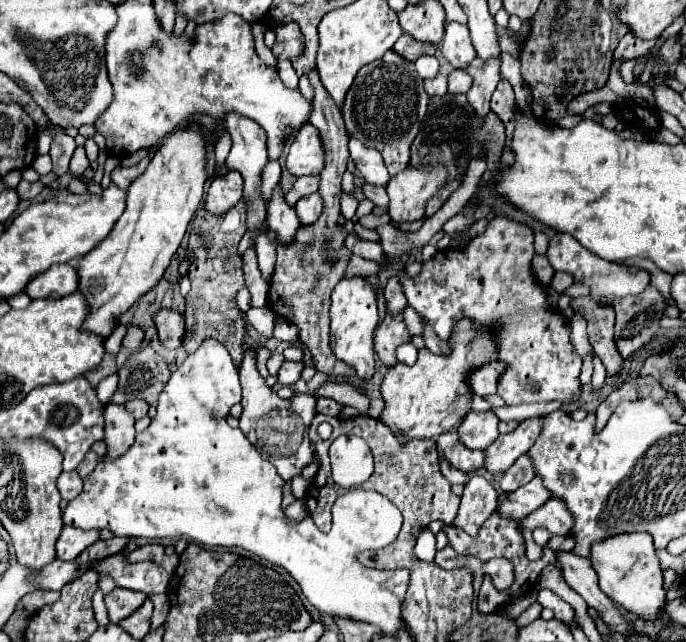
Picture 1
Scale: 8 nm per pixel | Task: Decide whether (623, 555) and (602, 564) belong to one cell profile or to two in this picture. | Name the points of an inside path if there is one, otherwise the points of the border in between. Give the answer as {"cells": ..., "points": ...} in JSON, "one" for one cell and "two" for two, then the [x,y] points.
{"cells":"one","points":[[612,560]]}

